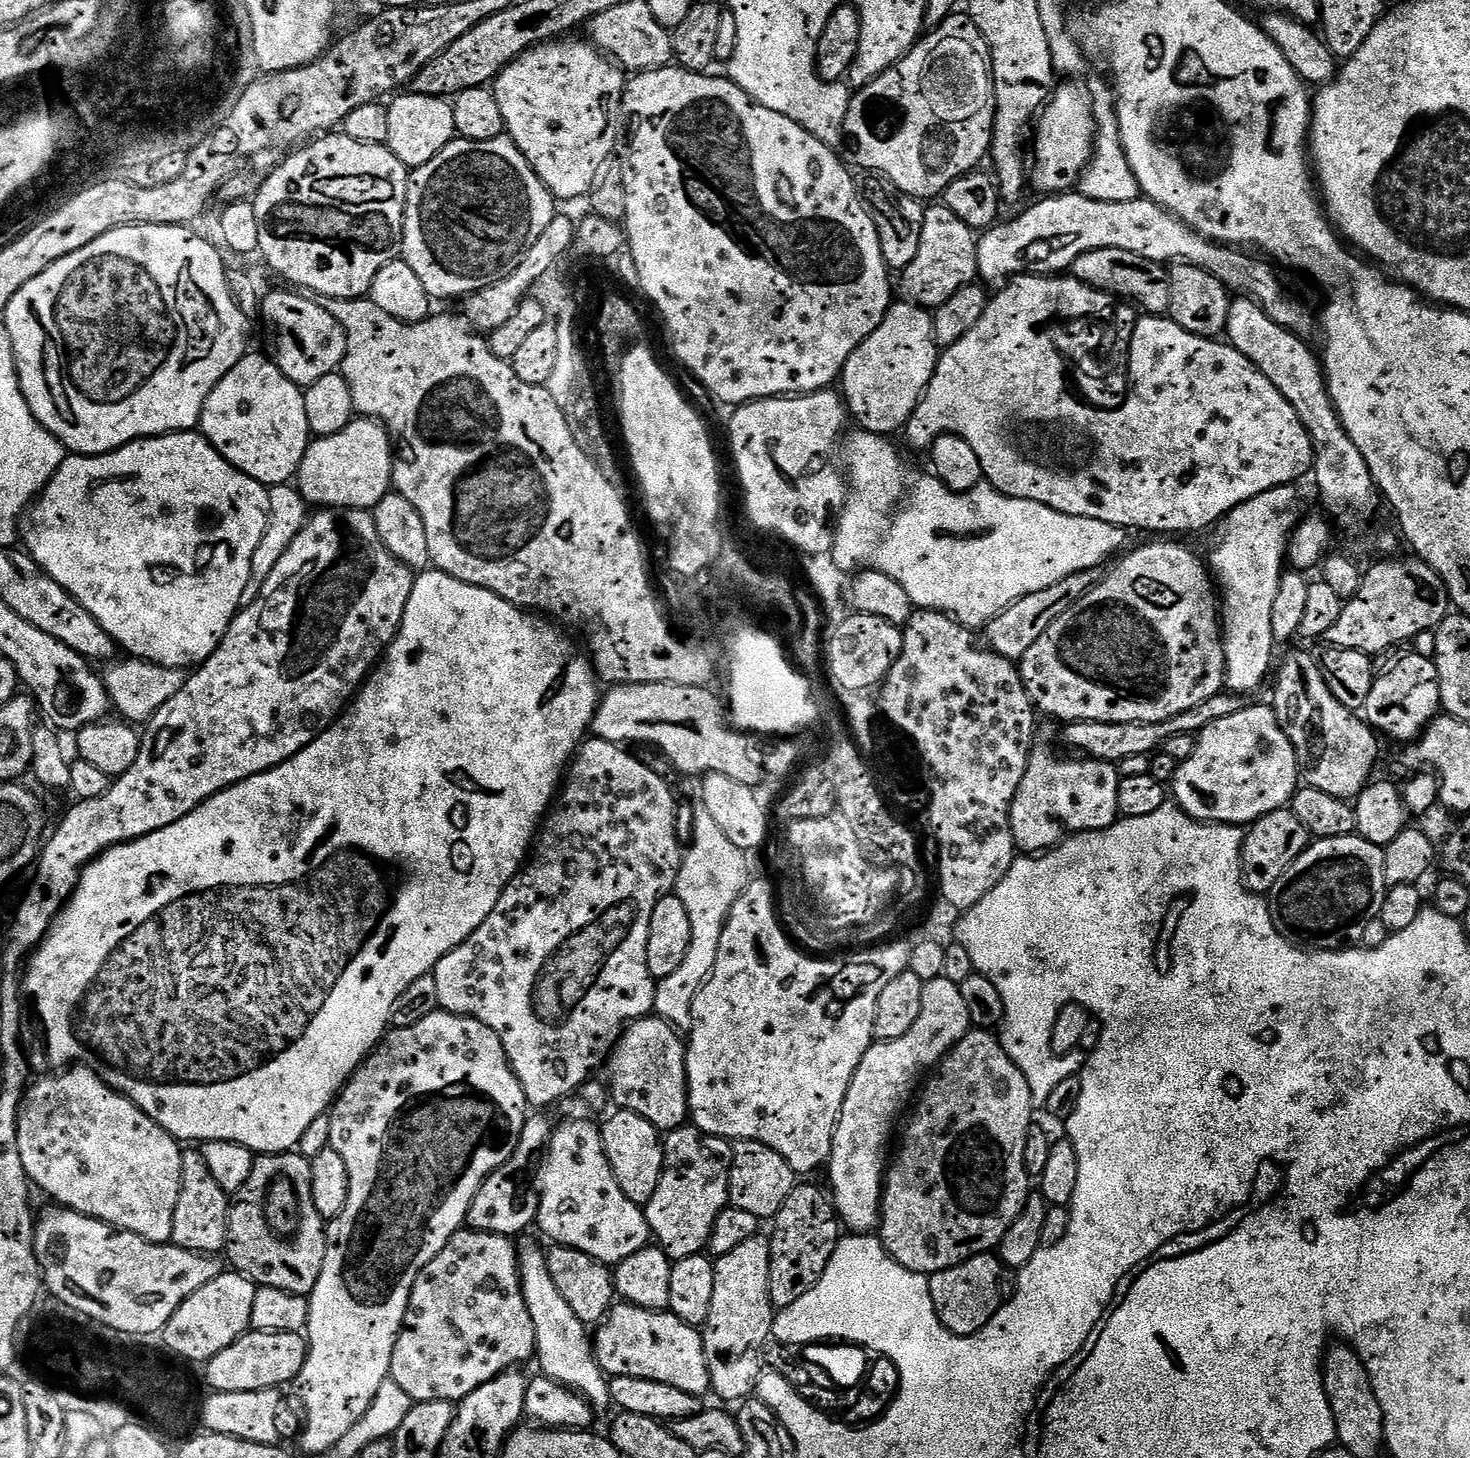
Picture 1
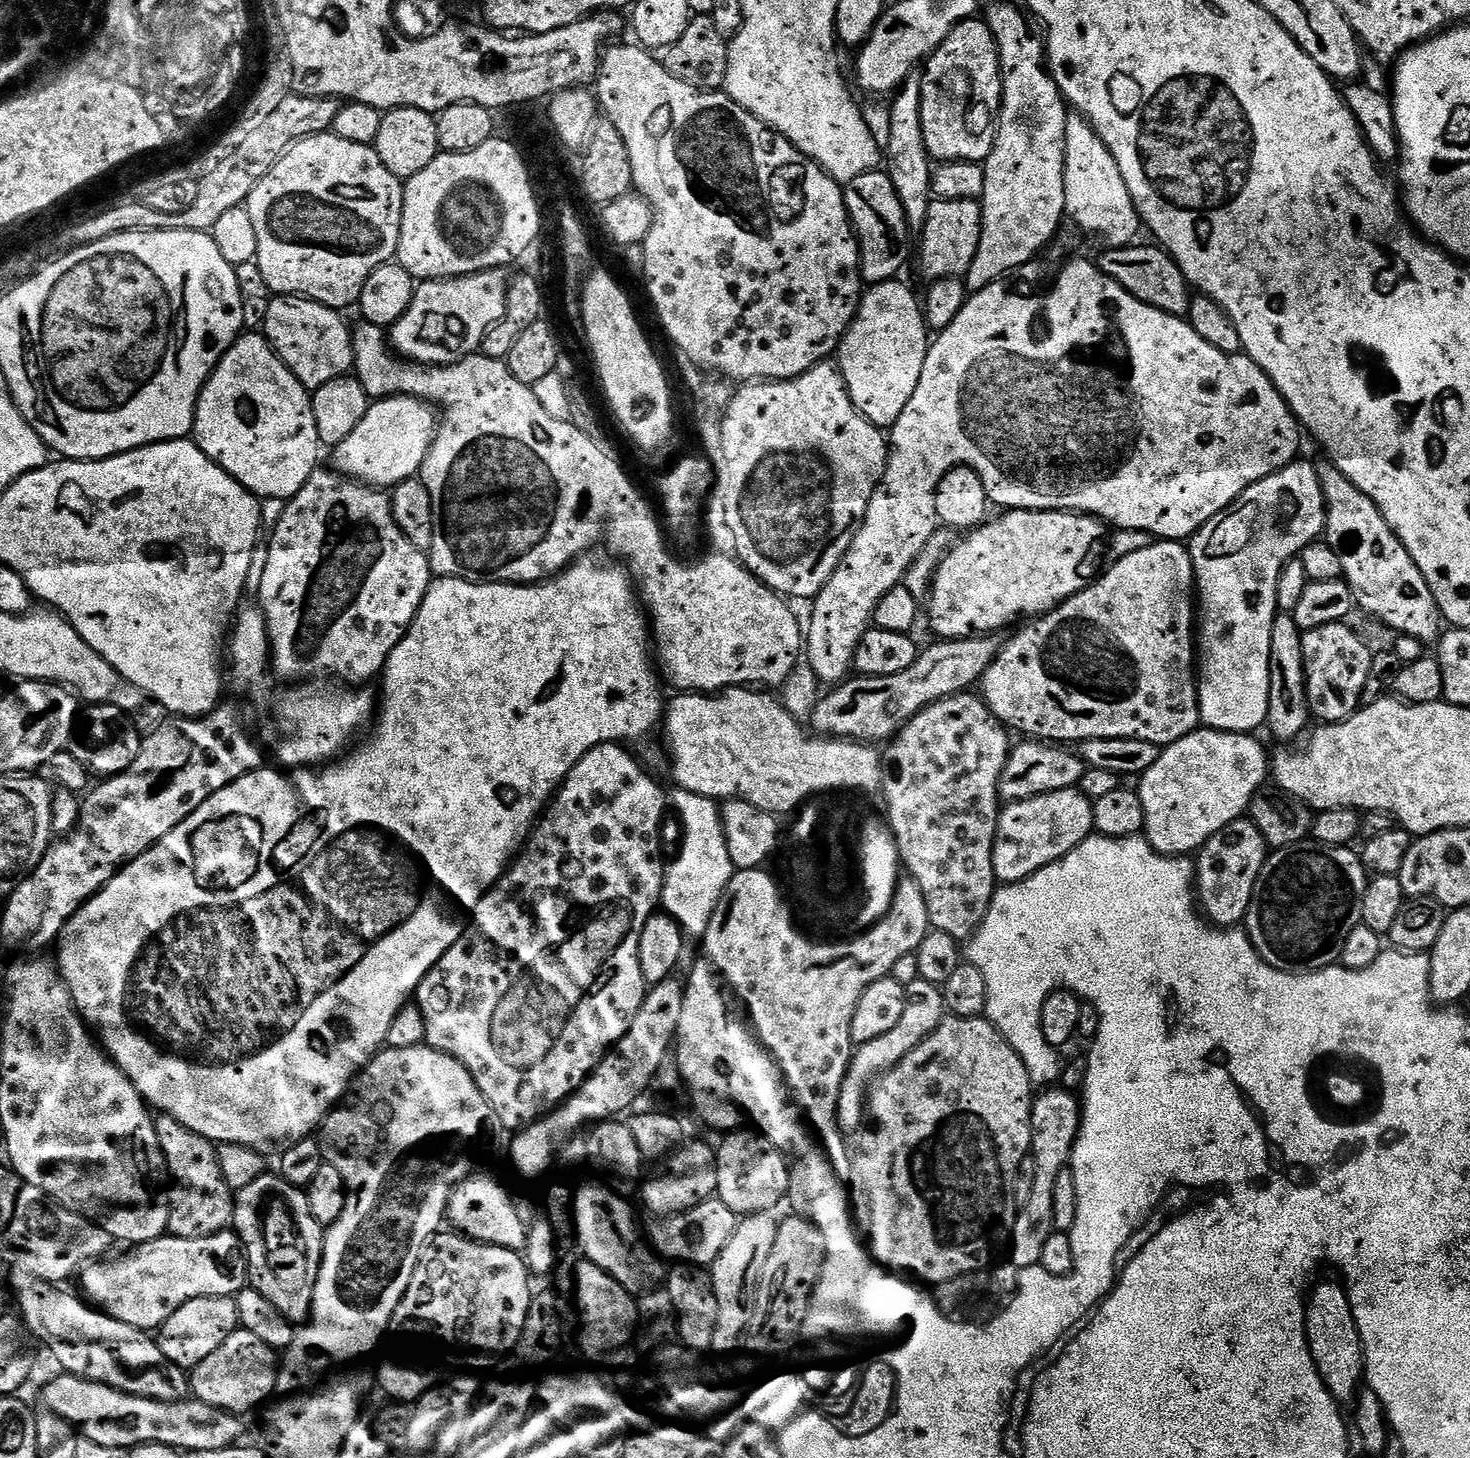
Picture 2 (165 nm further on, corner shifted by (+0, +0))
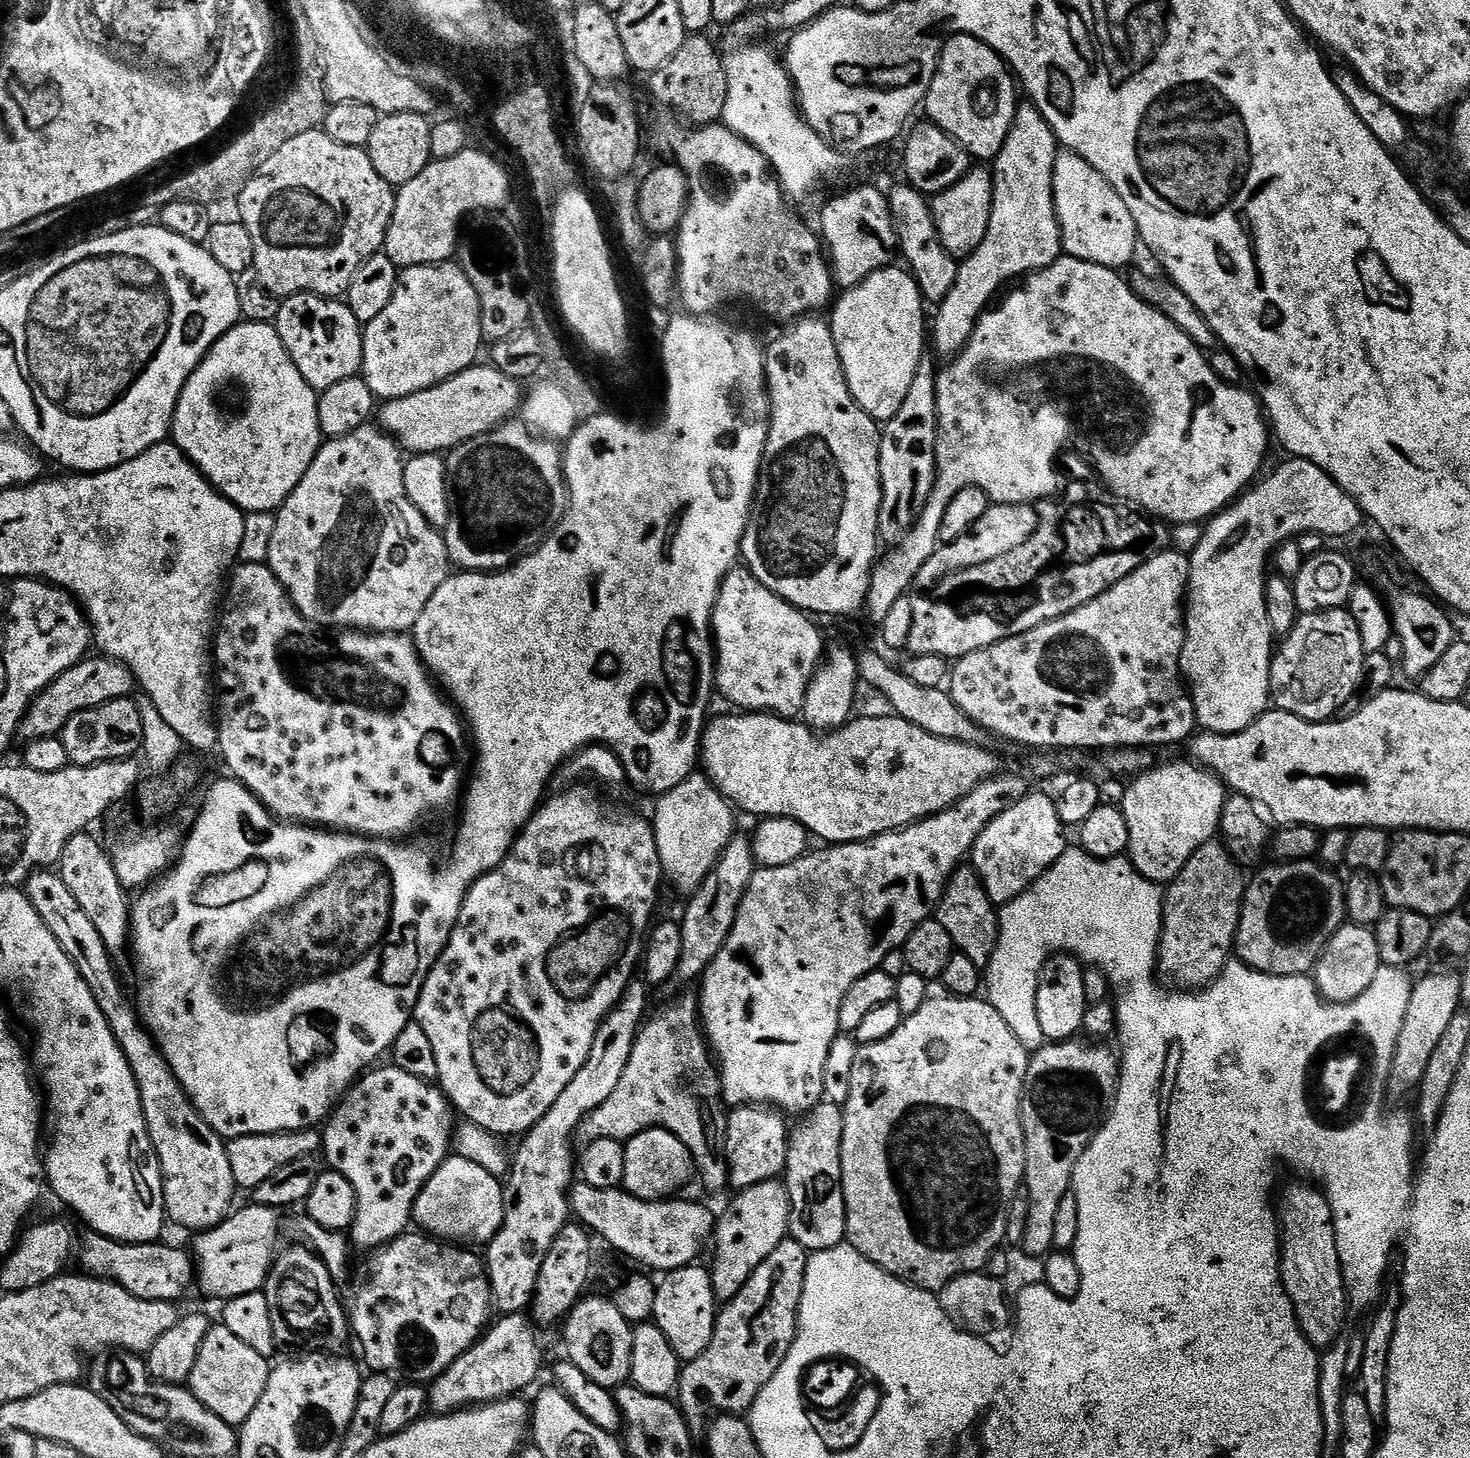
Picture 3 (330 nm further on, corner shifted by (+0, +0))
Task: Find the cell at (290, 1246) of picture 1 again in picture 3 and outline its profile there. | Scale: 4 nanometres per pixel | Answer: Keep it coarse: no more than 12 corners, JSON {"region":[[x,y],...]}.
{"region":[[307,1247],[277,1255],[262,1291],[277,1345],[340,1354],[350,1316]]}

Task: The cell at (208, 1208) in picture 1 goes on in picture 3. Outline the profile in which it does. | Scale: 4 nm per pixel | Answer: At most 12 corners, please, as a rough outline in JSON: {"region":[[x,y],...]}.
{"region":[[55,871],[26,891],[90,986],[142,1098],[167,1219],[218,1226],[227,1143],[185,1094]]}

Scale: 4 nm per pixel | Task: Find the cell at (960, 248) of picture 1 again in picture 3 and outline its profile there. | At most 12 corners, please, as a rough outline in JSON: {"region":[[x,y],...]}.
{"region":[[976,167],[930,200],[938,238],[967,258],[986,238],[992,172]]}

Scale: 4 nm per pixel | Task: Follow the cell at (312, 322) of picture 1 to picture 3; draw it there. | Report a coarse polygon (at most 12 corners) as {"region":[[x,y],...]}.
{"region":[[281,299],[274,327],[317,393],[364,367],[343,299]]}

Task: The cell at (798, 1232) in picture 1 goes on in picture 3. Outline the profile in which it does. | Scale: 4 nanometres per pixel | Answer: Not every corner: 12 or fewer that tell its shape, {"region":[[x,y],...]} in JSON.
{"region":[[785,1238],[680,1369],[693,1429],[747,1413],[796,1337],[809,1255]]}

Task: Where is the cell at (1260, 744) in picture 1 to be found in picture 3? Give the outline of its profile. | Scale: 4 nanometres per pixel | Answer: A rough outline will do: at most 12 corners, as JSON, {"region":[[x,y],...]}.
{"region":[[1185,760],[1128,784],[1127,859],[1161,886],[1220,831],[1226,785]]}

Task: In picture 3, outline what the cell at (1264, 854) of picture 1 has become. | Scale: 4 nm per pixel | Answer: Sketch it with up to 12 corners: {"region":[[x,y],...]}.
{"region":[[1204,844],[1164,897],[1158,972],[1180,990],[1234,956],[1246,876]]}

